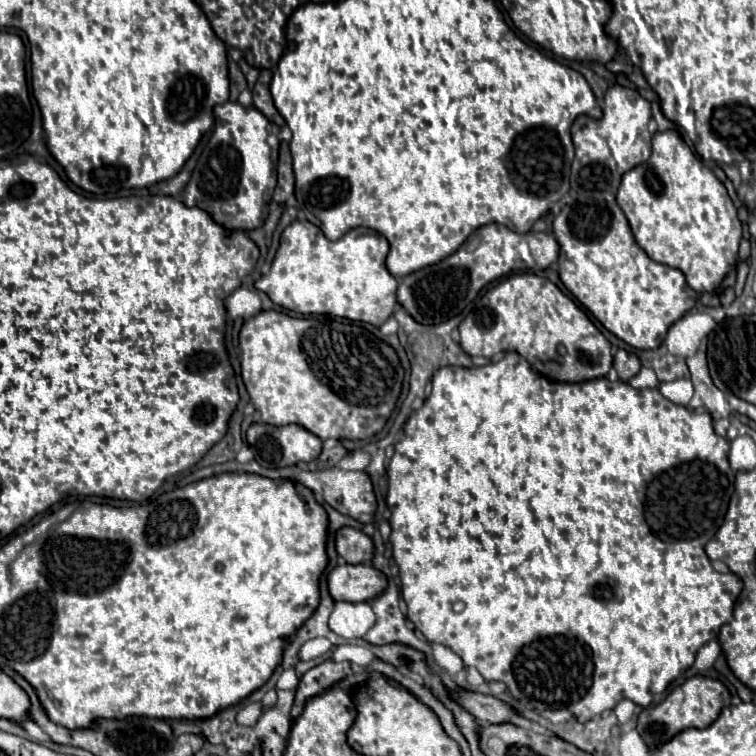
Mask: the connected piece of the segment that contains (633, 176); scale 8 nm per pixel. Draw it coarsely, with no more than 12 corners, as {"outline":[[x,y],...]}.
{"outline":[[678,130],[652,136],[616,200],[640,248],[690,288],[734,286],[724,184]]}

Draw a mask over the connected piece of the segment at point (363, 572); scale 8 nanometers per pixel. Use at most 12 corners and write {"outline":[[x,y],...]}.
{"outline":[[340,564],[328,574],[336,602],[368,602],[388,586],[372,564]]}

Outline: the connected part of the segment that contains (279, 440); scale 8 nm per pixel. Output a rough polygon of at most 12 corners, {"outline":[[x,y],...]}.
{"outline":[[258,422],[246,438],[264,468],[316,460],[322,440],[300,424]]}

